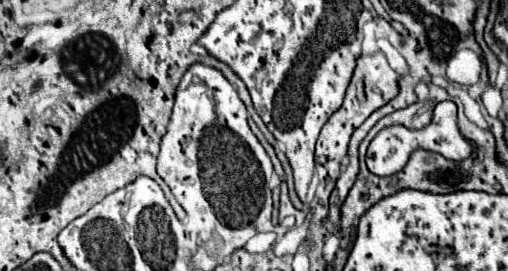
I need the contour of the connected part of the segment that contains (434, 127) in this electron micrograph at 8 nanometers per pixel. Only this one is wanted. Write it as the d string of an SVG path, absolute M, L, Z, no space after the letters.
M443 101L435 107L433 121L421 129L421 147L453 161L463 161L471 155L473 145L459 133L457 107L453 101Z

